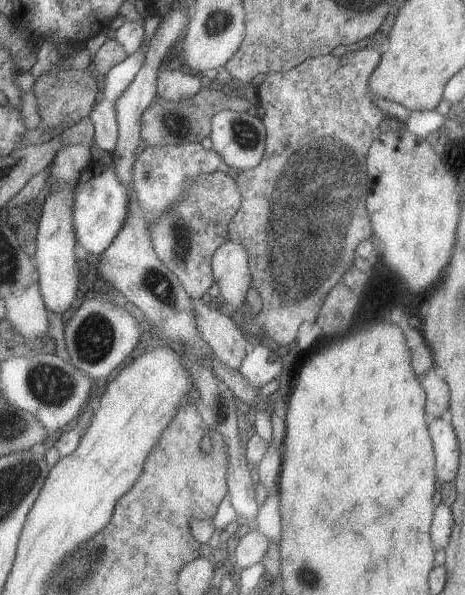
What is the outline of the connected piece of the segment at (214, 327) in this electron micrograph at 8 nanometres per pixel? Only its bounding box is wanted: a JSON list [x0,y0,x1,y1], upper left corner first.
[192,299,250,369]

